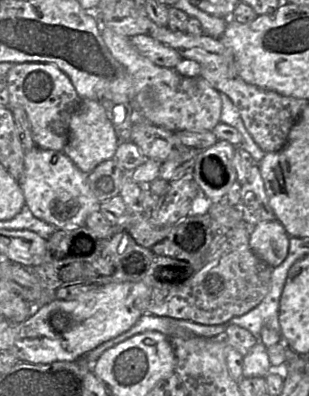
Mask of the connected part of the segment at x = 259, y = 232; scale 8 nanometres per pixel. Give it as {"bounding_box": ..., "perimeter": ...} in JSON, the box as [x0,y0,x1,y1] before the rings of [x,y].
{"bounding_box":[249,219,290,267],"perimeter":[[[276,219],[262,221],[251,228],[249,245],[252,251],[270,267],[280,265],[287,256],[290,236]]]}

